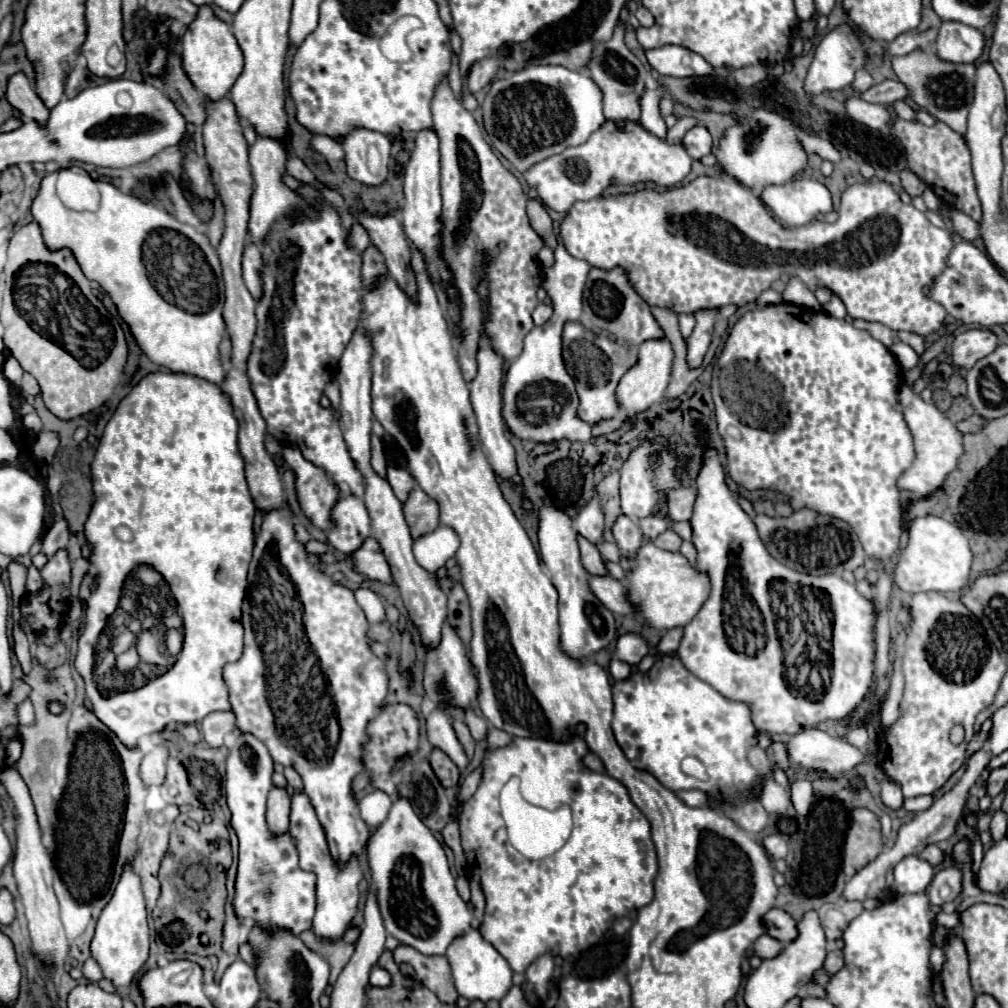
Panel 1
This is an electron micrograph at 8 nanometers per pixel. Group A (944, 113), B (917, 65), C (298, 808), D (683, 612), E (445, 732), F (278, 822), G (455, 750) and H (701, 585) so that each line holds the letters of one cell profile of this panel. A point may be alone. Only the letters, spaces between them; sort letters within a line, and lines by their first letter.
A B
C
D H
E G
F

